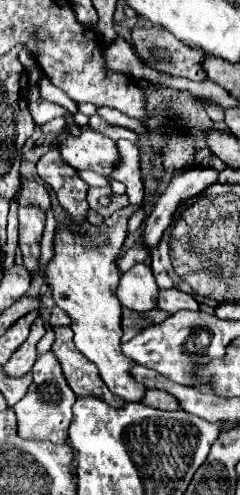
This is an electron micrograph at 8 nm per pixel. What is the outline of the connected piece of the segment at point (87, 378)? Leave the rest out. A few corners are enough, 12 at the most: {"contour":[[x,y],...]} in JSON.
{"contour":[[56,326],[52,352],[78,398],[120,408],[96,366],[76,350],[72,330]]}

